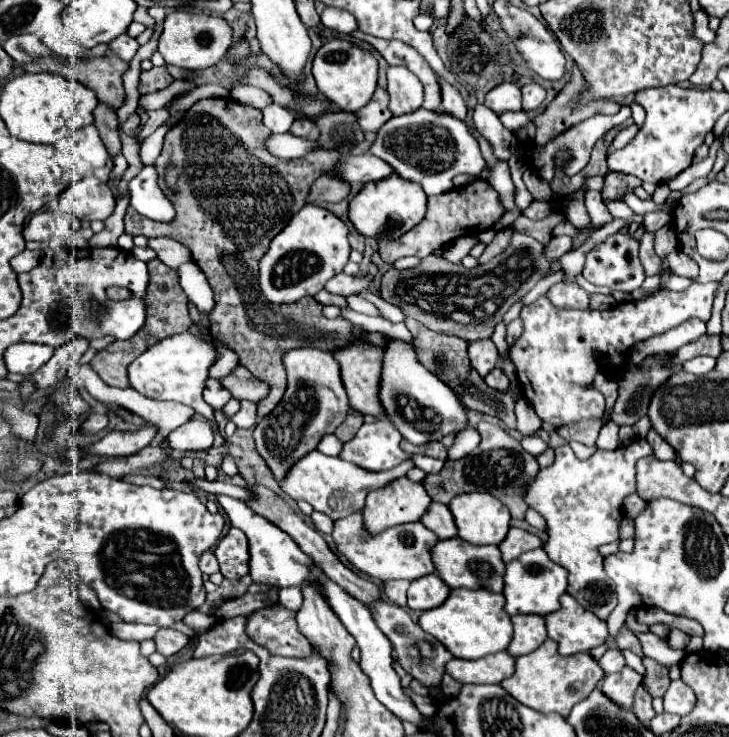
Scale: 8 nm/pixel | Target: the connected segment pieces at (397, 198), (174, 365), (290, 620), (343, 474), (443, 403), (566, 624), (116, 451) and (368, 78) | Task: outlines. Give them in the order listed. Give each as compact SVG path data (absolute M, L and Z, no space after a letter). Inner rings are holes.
M392 175L382 181L366 183L358 195L352 197L348 207L348 217L356 231L366 239L376 241L394 241L402 237L406 231L410 231L414 225L418 225L420 219L424 219L426 213L426 195L420 189L420 185L412 181L404 181L398 175Z
M180 333L158 341L156 345L148 347L138 359L134 359L128 367L128 381L134 391L148 399L156 401L178 401L196 411L196 415L214 421L212 407L202 399L204 381L208 379L208 367L216 359L216 347L198 335Z
M282 603L268 605L248 615L246 635L272 655L302 659L314 653L312 645L302 635L298 635L296 611L284 607Z
M314 449L312 453L304 455L300 461L296 461L296 465L292 465L288 469L288 473L284 475L284 479L278 481L278 485L294 501L304 499L316 511L326 513L330 519L336 521L340 517L348 517L350 513L364 509L364 499L366 499L368 491L384 487L392 479L406 475L412 467L416 467L416 465L408 459L393 470L388 470L384 475L380 475L380 472L366 471L353 463L348 463L348 461L334 461L334 457L328 457L328 455Z
M390 339L384 347L384 369L380 385L380 401L384 403L388 419L394 427L414 445L442 441L450 433L458 433L466 427L468 415L454 391L444 385L434 373L424 369L416 357L414 349L398 339Z
M564 593L560 597L562 607L554 613L548 613L546 627L548 637L558 643L560 655L574 655L574 653L586 653L592 647L598 647L604 643L608 629L606 621L598 619L592 611L584 609L574 597Z
M146 425L136 431L110 431L96 443L88 445L86 451L104 455L104 457L132 455L132 453L140 451L144 445L148 445L156 433L158 433L156 425Z
M332 39L316 51L312 61L312 75L316 79L320 93L328 101L332 101L342 111L356 111L372 99L372 93L376 89L376 79L378 79L378 61L370 51L350 41Z

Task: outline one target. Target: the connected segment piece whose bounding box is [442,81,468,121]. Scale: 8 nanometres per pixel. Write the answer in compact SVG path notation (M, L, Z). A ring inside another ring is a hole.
M442 81L442 95L444 95L444 109L446 109L446 113L450 113L452 117L456 117L460 121L466 121L468 109L466 109L464 101L460 99L460 95L454 91L454 87L450 87L450 85L446 85Z

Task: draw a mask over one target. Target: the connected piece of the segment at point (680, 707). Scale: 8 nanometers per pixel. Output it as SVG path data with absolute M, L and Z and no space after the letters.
M682 679L672 681L664 695L664 711L684 717L694 709L694 705L696 705L694 691Z

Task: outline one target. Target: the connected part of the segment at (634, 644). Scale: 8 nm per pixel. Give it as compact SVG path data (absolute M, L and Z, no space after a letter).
M626 625L620 629L620 633L618 633L618 637L616 637L616 645L618 645L620 649L630 649L630 651L634 651L638 657L644 657L642 645L640 645L636 633L634 633L630 627L626 627Z

